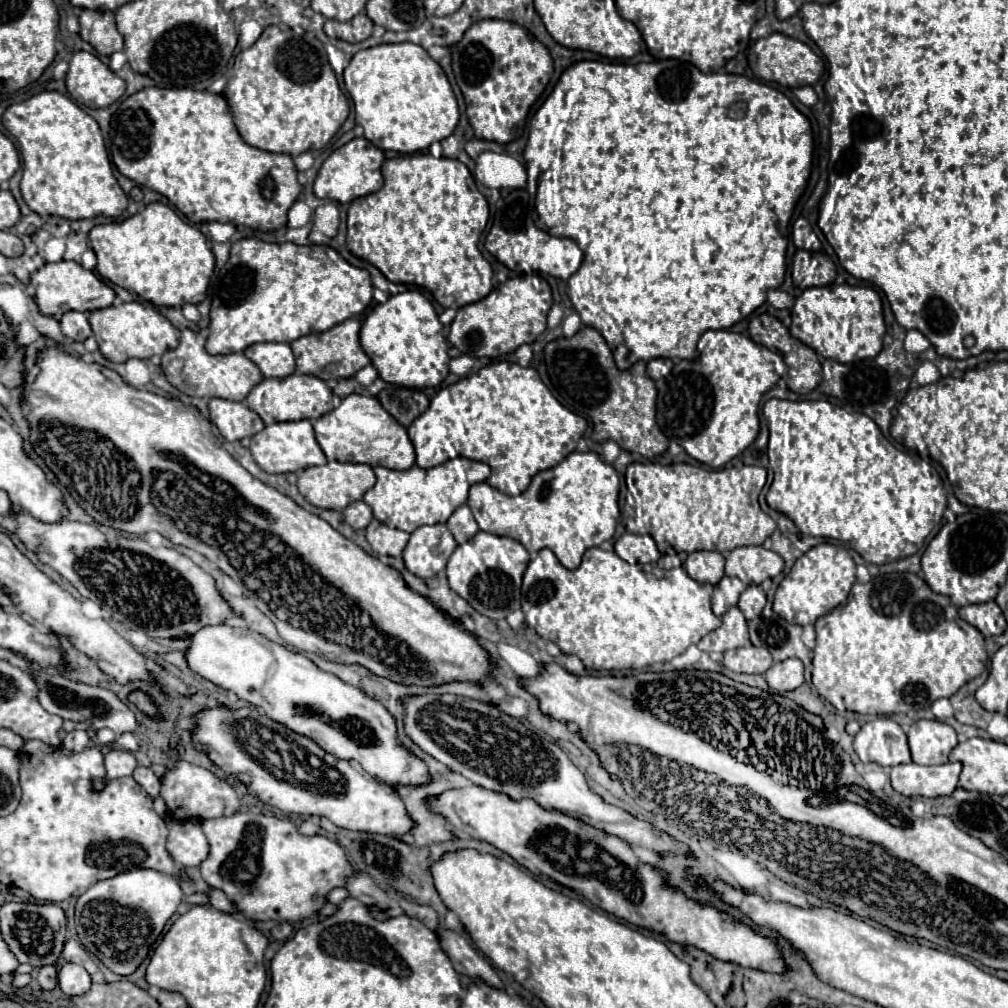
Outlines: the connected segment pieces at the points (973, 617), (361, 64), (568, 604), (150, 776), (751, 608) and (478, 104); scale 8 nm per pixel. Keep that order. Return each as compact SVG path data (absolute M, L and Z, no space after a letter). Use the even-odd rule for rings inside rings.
M994 601L960 607L958 613L960 613L960 617L962 617L966 623L970 623L972 627L976 627L984 637L1000 635L1000 633L1006 629L1004 615L1002 615L1000 607L998 607Z
M394 43L394 45L376 45L366 51L358 51L350 65L344 69L344 85L354 101L356 125L364 127L364 137L374 143L378 149L398 151L398 153L416 153L430 147L434 141L442 141L452 135L458 123L458 103L454 91L446 79L442 67L414 43Z
M592 547L592 549L588 549L588 551L584 553L582 565L580 565L578 569L570 571L570 569L562 567L562 563L556 559L556 555L554 555L550 549L542 549L542 551L538 553L538 557L536 557L534 561L530 561L530 565L528 565L526 573L524 573L524 583L522 583L522 611L526 613L526 623L528 623L528 627L532 627L540 637L554 641L564 653L572 653L572 655L580 657L582 663L586 665L586 669L596 669L596 671L600 671L600 669L606 669L606 671L610 671L610 669L644 669L646 665L652 665L652 663L654 663L653 671L655 672L682 671L687 669L711 671L722 673L741 683L744 683L744 681L740 681L742 675L760 675L760 677L764 677L764 673L734 673L734 671L726 669L726 667L722 665L722 659L724 659L724 653L726 653L726 651L706 653L706 651L700 651L700 649L698 649L698 641L700 641L704 635L708 635L710 631L714 631L714 629L718 629L718 627L722 625L720 617L716 617L716 615L712 613L710 603L712 591L712 585L708 583L700 584L698 581L694 581L692 577L688 577L688 573L686 573L682 567L680 567L680 569L670 569L666 575L664 575L664 569L660 569L658 565L656 565L656 567L646 565L646 567L642 567L642 571L634 571L628 563L624 563L624 561L616 555L614 550L605 551L598 549L598 547ZM710 663L716 663L718 669L712 671L712 669L710 669Z
M136 767L134 769L134 779L136 779L136 783L140 783L146 789L148 795L152 795L152 797L160 795L160 779L154 775L152 769Z
M748 585L746 591L740 595L738 607L744 613L744 617L750 621L754 617L758 617L766 605L767 598L762 585Z
M482 19L476 21L462 37L460 43L452 47L452 71L456 83L464 95L468 105L468 121L478 139L496 141L496 143L510 143L526 125L526 117L534 101L546 89L550 75L552 75L552 57L550 51L526 29L518 23L502 21L502 19Z

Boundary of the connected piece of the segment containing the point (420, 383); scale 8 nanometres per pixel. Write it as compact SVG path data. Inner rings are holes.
M404 291L392 295L386 303L376 305L362 323L360 345L386 383L424 389L440 385L448 375L450 357L444 325L432 303L420 291Z

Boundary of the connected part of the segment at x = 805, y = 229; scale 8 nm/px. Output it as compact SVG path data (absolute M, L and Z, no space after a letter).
M803 217L793 222L791 238L798 249L806 249L811 252L821 249L821 242L809 222Z

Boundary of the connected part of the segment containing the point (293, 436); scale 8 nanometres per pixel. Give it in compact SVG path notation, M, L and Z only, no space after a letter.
M308 419L284 421L284 423L274 423L264 427L260 433L256 433L250 439L250 453L256 465L266 473L290 473L290 471L302 471L306 467L326 463L326 455L316 443L314 429Z

